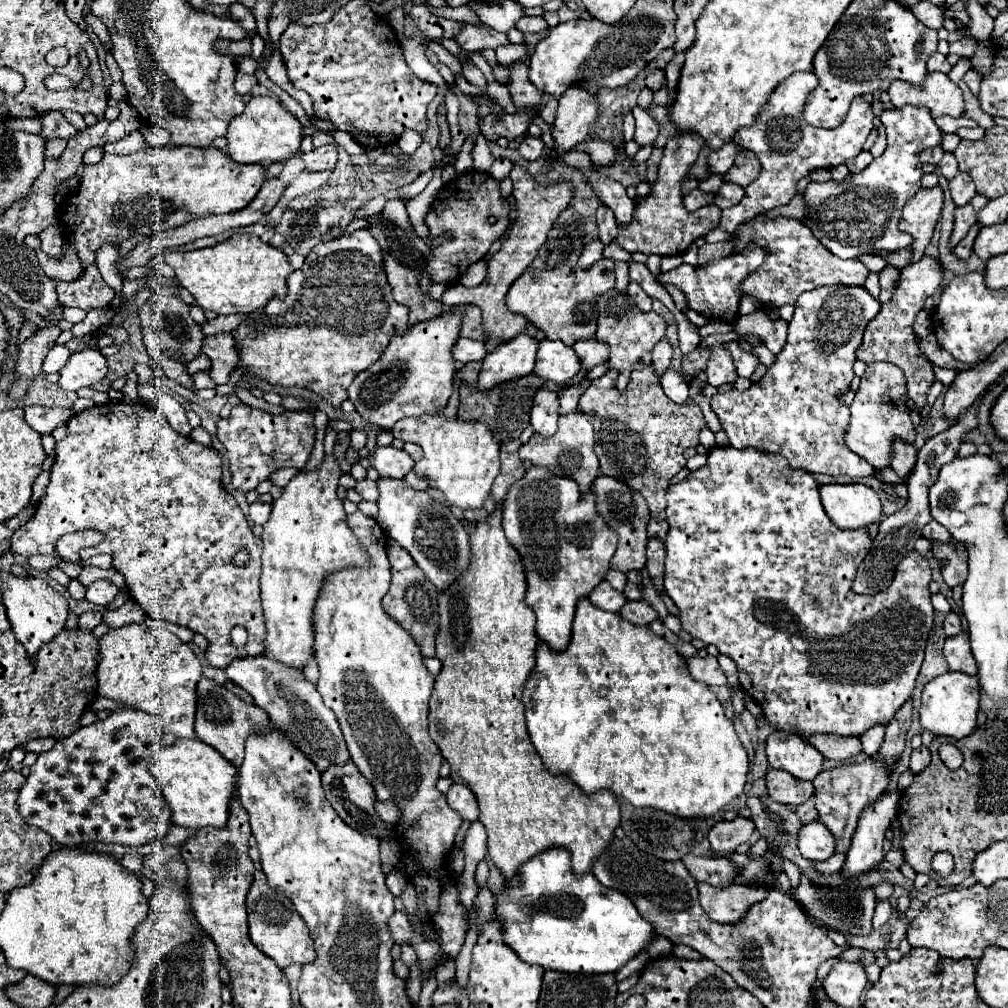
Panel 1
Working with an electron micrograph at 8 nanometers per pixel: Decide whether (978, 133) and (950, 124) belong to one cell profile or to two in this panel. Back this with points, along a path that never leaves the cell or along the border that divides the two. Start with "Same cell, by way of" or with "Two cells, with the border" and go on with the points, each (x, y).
Two cells, with the border (955, 133), (960, 128), (975, 128), (977, 125)

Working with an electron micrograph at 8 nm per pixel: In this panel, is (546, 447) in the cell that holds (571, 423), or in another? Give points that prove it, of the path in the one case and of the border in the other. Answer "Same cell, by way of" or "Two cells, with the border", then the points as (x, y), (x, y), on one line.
Same cell, by way of (560, 436)

